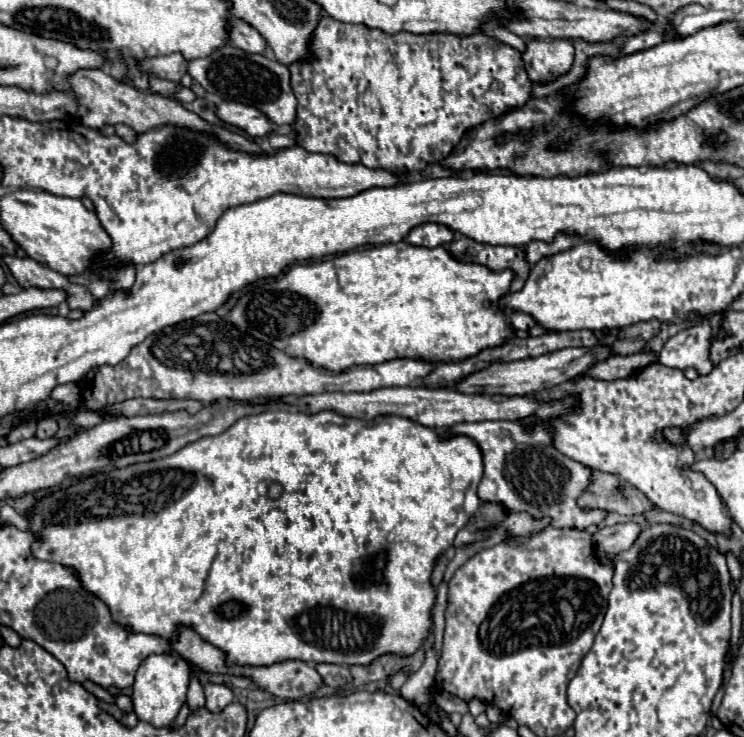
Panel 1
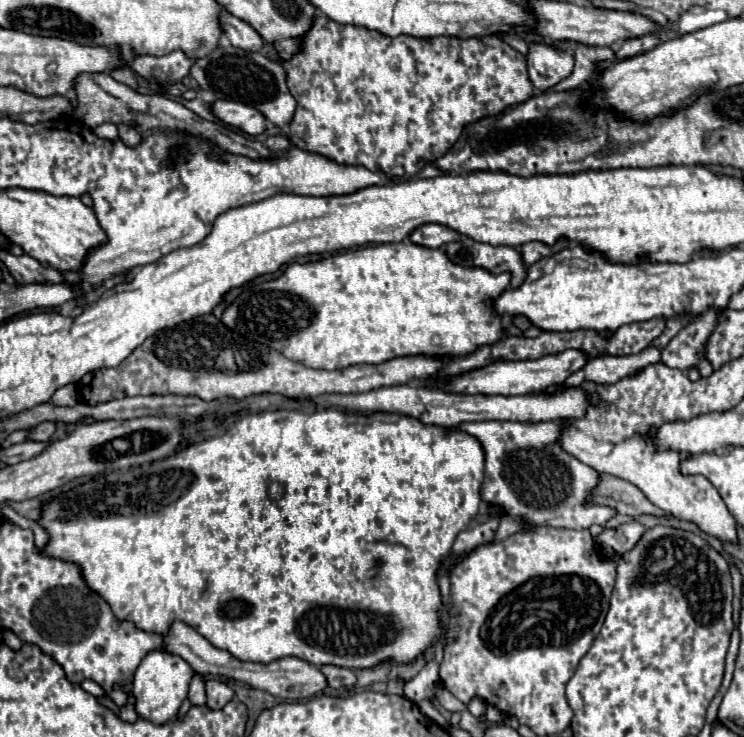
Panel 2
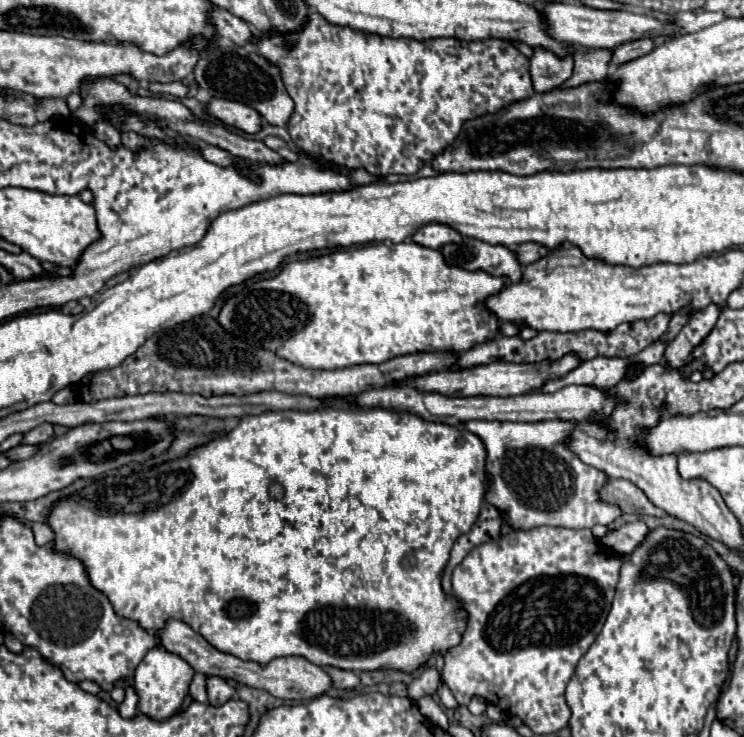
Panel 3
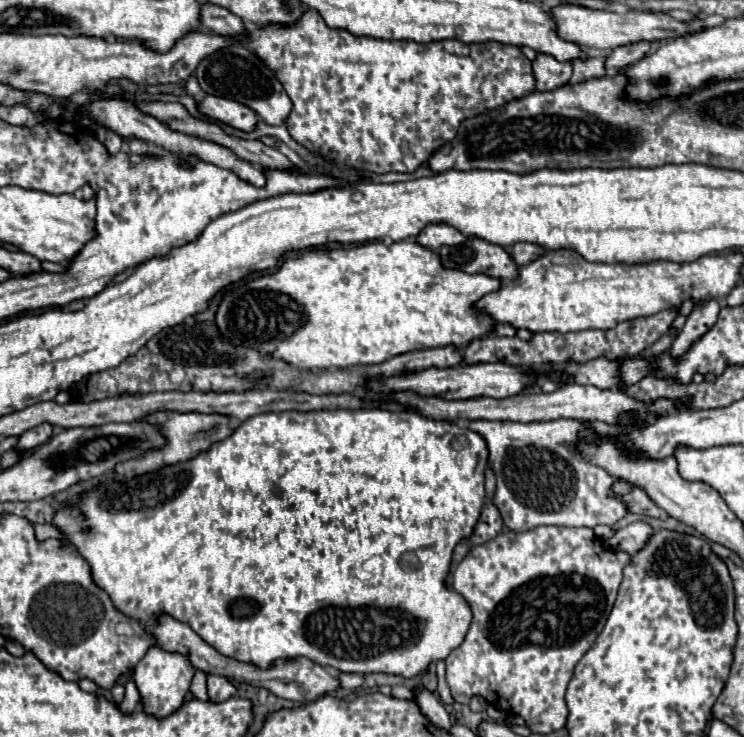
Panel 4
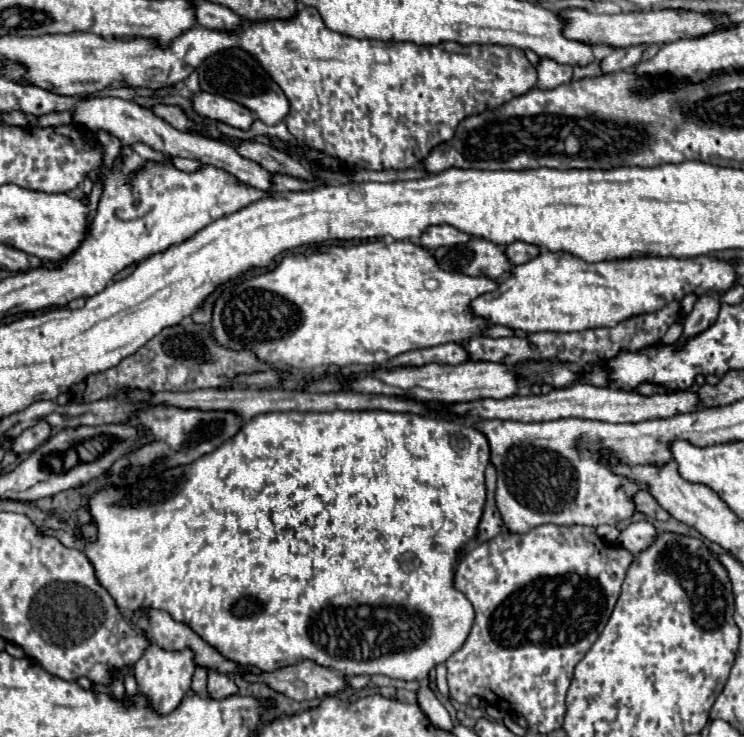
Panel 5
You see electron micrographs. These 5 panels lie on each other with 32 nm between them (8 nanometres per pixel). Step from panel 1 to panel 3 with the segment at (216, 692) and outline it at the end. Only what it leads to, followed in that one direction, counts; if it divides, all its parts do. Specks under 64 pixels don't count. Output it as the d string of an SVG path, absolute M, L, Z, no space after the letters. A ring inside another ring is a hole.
M210 676L206 684L208 684L208 702L214 706L224 704L226 700L234 698L234 694L236 694L234 686L230 686L228 680L224 680L220 676Z

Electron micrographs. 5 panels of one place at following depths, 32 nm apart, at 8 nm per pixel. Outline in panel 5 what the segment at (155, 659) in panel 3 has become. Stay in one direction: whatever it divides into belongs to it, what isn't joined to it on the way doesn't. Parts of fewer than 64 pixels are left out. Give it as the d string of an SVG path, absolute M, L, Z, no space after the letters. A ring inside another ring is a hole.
M152 644L152 646L146 648L142 658L134 664L134 676L136 676L136 682L138 682L138 690L150 698L152 706L160 714L168 714L180 704L180 700L190 690L194 668L196 668L196 662L194 662L194 656L192 656L192 648L168 652L168 650L162 650L160 646Z

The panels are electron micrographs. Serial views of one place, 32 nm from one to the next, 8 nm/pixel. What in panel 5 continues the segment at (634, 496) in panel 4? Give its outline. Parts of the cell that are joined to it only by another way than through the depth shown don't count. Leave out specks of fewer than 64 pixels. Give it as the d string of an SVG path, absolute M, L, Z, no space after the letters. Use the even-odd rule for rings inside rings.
M638 492L634 502L636 502L638 512L644 512L646 516L650 516L654 520L670 520L670 514L654 500L654 496L650 492Z

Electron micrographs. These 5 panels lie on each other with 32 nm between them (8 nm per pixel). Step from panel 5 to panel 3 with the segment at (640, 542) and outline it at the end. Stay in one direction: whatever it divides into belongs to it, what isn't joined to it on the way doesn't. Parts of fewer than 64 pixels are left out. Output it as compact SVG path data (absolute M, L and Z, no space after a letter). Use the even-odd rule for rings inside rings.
M632 522L608 532L604 538L600 538L600 542L608 552L632 554L644 542L644 536L648 536L648 532L650 528L644 522Z

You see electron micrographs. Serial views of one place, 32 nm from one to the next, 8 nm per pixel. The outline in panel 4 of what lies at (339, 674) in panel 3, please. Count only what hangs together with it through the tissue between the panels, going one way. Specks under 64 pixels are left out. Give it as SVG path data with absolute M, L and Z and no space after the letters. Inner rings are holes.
M340 674L338 676L342 686L348 690L358 690L360 686L364 686L364 676L362 674Z

